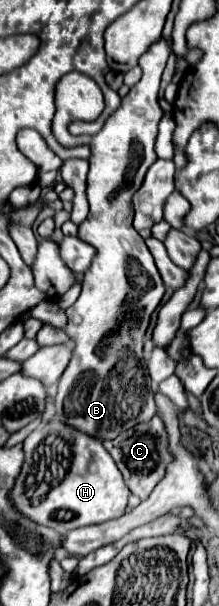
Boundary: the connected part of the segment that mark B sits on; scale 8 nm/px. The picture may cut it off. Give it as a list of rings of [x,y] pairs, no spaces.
[[[159,39],[141,59],[139,67],[143,71],[141,81],[127,93],[123,99],[121,107],[105,121],[103,129],[97,135],[71,135],[69,124],[74,120],[90,122],[96,120],[105,108],[103,93],[99,85],[83,75],[83,73],[67,73],[61,77],[57,83],[55,91],[55,105],[57,113],[53,119],[53,135],[57,141],[66,147],[76,147],[79,145],[89,145],[91,147],[91,157],[89,157],[89,175],[87,175],[87,197],[91,211],[87,219],[79,225],[79,237],[87,243],[91,243],[97,249],[97,257],[93,259],[91,267],[83,275],[83,285],[81,285],[81,295],[79,299],[65,311],[69,317],[69,323],[65,327],[67,335],[75,341],[73,349],[73,359],[65,373],[59,379],[57,395],[55,395],[55,417],[61,419],[61,423],[85,431],[85,435],[95,437],[99,441],[105,439],[115,439],[121,431],[127,431],[129,427],[149,421],[155,415],[155,393],[151,389],[151,379],[145,369],[143,361],[143,341],[145,341],[145,331],[149,327],[151,313],[159,305],[165,285],[161,281],[161,275],[155,267],[155,261],[141,239],[141,235],[133,229],[133,207],[131,207],[131,197],[135,191],[141,187],[145,171],[151,167],[151,163],[157,159],[153,145],[157,137],[157,125],[161,121],[163,109],[159,107],[159,83],[161,83],[161,73],[165,69],[167,57],[171,53],[171,45],[165,39]]]

